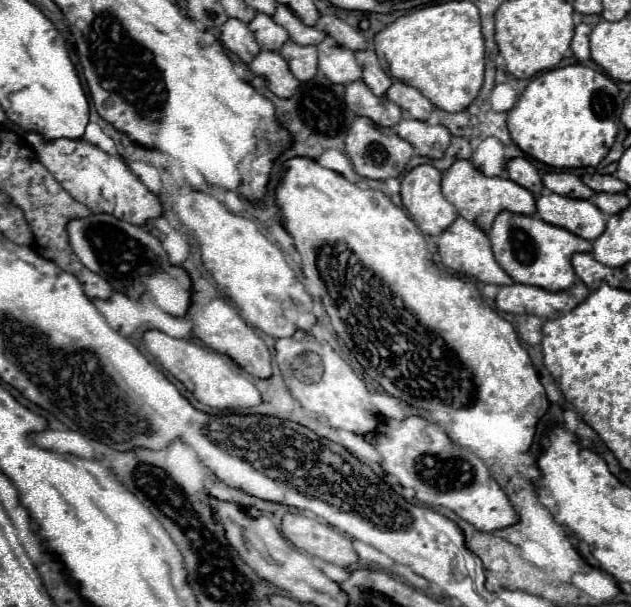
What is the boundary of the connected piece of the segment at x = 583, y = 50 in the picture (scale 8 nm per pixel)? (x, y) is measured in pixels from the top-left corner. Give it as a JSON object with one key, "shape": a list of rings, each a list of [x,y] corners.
{"shape":[[[579,24],[575,28],[575,36],[573,36],[573,42],[571,42],[571,50],[573,50],[573,56],[579,62],[589,60],[589,34],[591,34],[591,26],[587,26],[587,24]]]}

